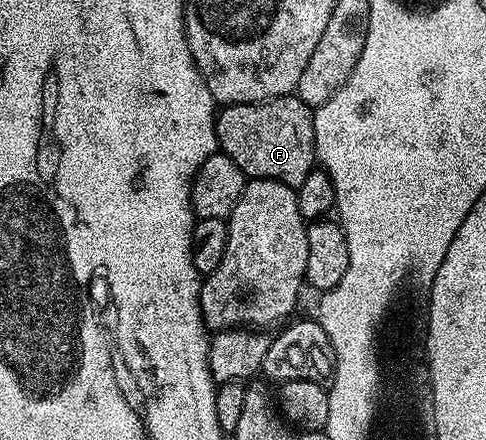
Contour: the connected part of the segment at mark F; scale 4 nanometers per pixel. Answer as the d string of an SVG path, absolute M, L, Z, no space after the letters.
M296 95L273 97L271 101L260 101L257 105L227 105L219 108L214 118L214 130L218 136L219 150L226 153L247 178L276 179L285 185L297 187L304 183L304 179L308 179L311 169L315 168L314 114L311 106L305 105Z

